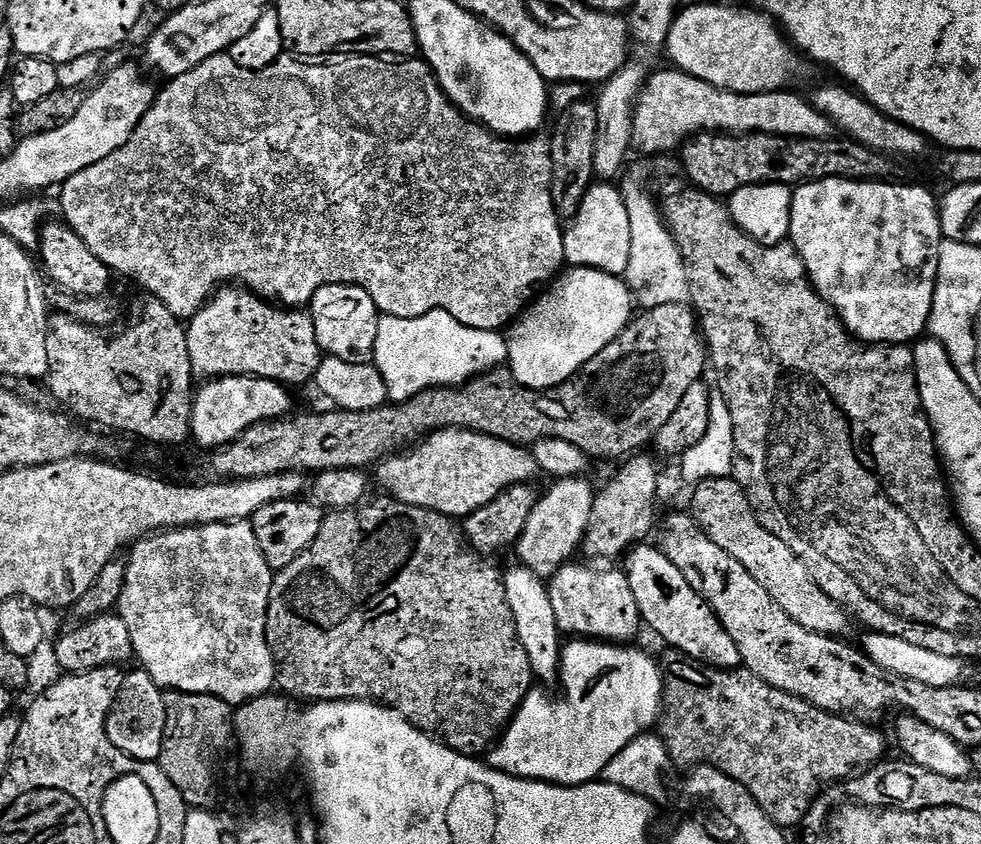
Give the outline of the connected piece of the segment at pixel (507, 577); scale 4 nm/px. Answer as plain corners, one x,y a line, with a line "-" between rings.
515,567
509,572
505,571
503,577
506,586
506,602
510,606
510,614
514,614
514,626
518,630
522,650
526,650
526,658
530,658
532,675
537,681
555,681
560,670
562,633
554,618
554,606
550,606
548,585
528,568

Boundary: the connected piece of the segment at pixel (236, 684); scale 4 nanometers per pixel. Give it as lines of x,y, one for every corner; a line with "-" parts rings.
237,520
235,524
197,524
190,528
164,530
136,541
131,552
132,557
127,557
126,560
128,565
126,584
122,586
118,614
126,622
126,630
130,630
130,642
135,659
137,661
140,659
139,667
150,674
156,685
162,690
210,694
214,698
222,698
222,702
233,706
248,704
258,696
269,695
277,687
276,663
268,645
268,603
274,569
268,565
262,550
258,547
258,538
249,521

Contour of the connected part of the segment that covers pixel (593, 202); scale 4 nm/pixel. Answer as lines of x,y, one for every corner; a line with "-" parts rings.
593,183
586,198
582,198
578,214
564,233
564,258
573,268
593,268
618,277
627,273
630,262
630,214
626,214
624,193
615,183

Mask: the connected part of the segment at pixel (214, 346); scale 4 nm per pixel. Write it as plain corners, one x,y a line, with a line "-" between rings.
224,286
212,299
187,321
190,366
196,378
222,376
262,376
278,378
285,386
315,381
316,371
322,359
318,334
314,330
314,318
308,310
289,310
263,300
243,286

